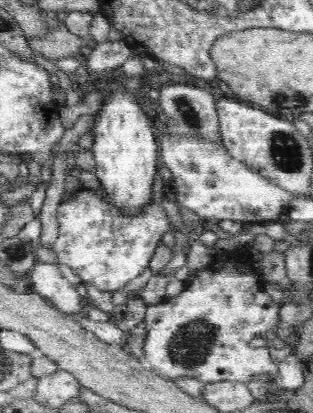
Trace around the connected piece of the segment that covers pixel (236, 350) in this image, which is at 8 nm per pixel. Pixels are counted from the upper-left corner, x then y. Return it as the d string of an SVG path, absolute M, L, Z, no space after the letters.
M251 245L236 252L218 252L217 261L205 268L208 270L202 269L192 274L191 282L188 282L187 286L184 285L182 293L161 303L148 305L143 319L147 330L143 362L162 378L170 381L181 377L194 378L204 385L224 381L247 384L254 376L265 373L276 377L279 374L279 367L270 359L268 350L255 350L248 345L252 338L276 326L277 314L281 307L265 288L268 280L262 276L257 263L260 259L260 255Z

